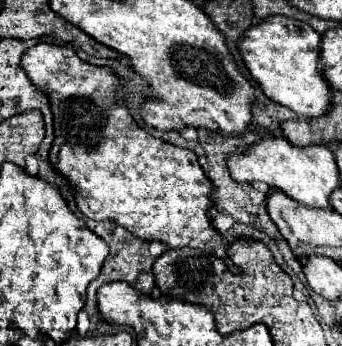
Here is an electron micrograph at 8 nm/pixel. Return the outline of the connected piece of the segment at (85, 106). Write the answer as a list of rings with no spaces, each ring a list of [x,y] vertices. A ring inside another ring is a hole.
[[[38,42],[26,50],[20,64],[32,84],[38,86],[38,90],[50,100],[54,116],[54,144],[50,148],[48,160],[58,174],[70,180],[78,210],[84,216],[92,220],[112,220],[146,242],[158,240],[168,248],[190,246],[226,260],[226,242],[212,228],[212,222],[206,214],[212,206],[212,184],[200,168],[198,156],[192,150],[172,146],[144,132],[124,108],[118,92],[118,78],[110,68],[82,62],[72,48],[48,42]]]

